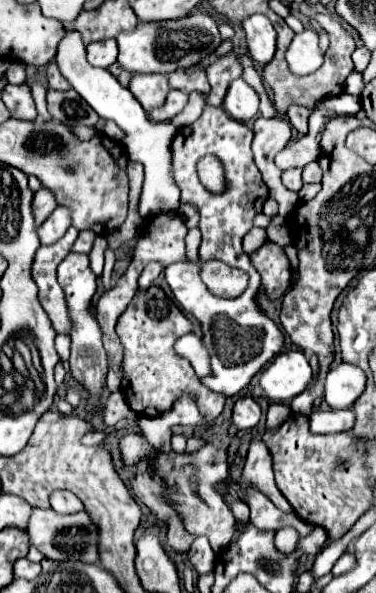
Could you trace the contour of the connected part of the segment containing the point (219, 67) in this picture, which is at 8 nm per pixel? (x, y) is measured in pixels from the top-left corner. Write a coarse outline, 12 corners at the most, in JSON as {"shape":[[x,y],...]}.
{"shape":[[235,54],[207,68],[209,106],[223,106],[229,82],[241,76]]}

